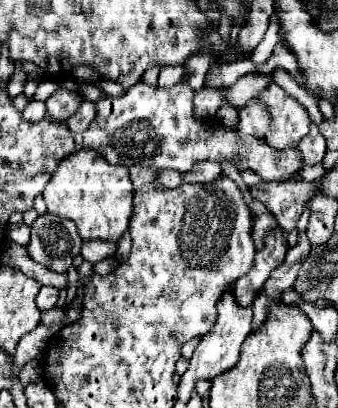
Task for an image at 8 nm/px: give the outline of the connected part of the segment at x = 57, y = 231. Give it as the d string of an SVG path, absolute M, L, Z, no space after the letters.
M45 213L31 225L31 243L27 251L35 263L55 273L67 273L81 251L81 237L73 221Z

